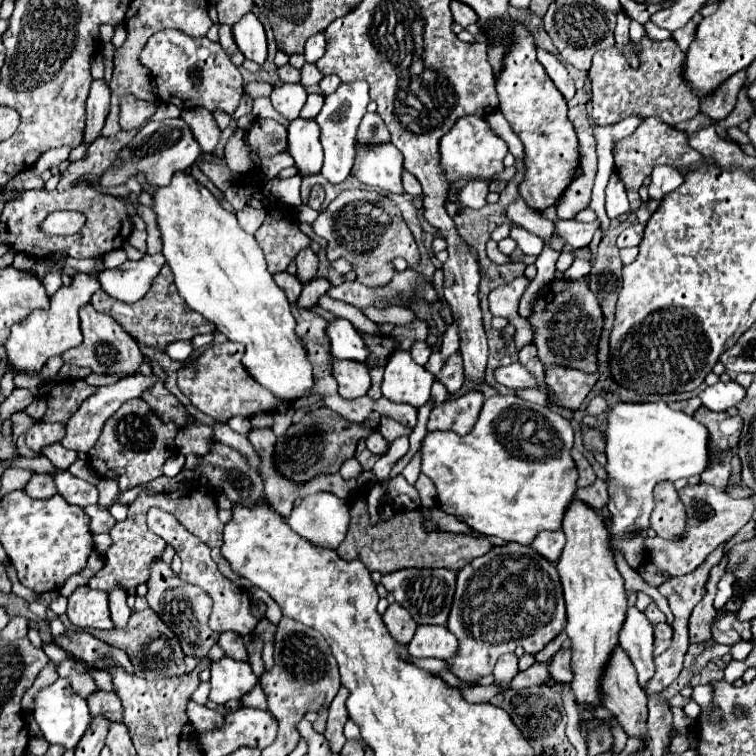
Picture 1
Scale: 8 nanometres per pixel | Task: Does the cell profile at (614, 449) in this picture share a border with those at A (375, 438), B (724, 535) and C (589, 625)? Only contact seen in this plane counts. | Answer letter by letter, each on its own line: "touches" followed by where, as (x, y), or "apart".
A: apart
B: touches (643, 549)
C: touches (609, 536)

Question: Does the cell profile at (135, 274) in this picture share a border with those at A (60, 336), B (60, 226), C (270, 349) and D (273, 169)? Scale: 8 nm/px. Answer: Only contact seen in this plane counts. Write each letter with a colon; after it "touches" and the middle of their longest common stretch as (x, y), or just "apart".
A: touches (99, 282)
B: apart
C: touches (164, 257)
D: apart

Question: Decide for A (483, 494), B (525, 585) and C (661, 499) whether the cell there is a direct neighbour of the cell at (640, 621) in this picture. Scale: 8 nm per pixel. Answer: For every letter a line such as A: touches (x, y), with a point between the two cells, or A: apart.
A: apart
B: apart
C: apart

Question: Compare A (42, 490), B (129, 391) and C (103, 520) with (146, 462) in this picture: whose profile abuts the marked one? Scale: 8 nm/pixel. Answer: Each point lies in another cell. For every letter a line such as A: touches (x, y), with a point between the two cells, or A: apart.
A: apart
B: touches (108, 418)
C: apart

